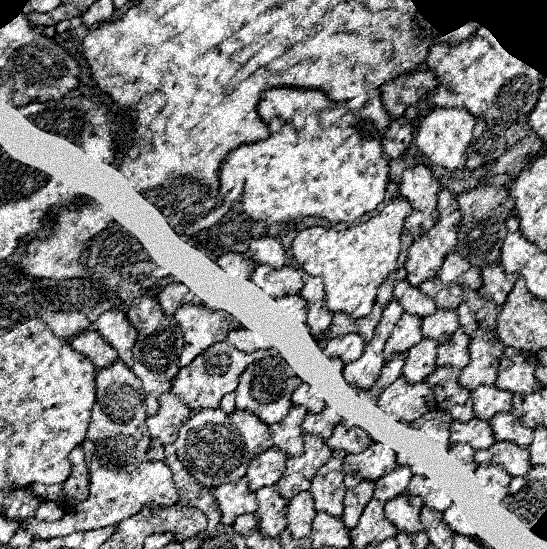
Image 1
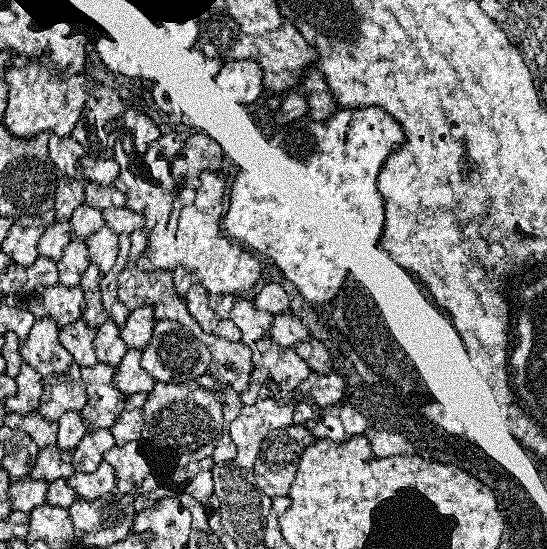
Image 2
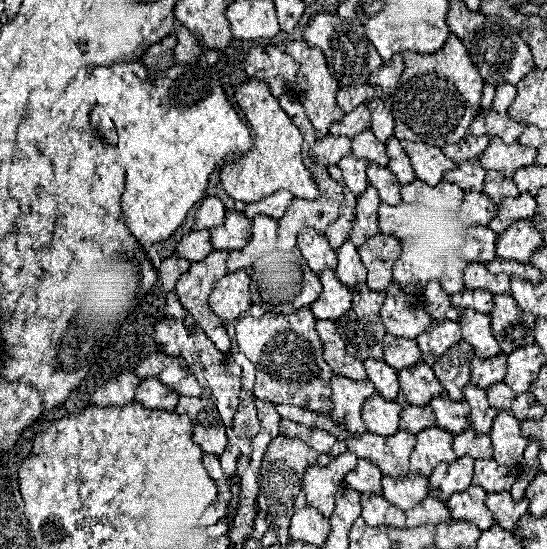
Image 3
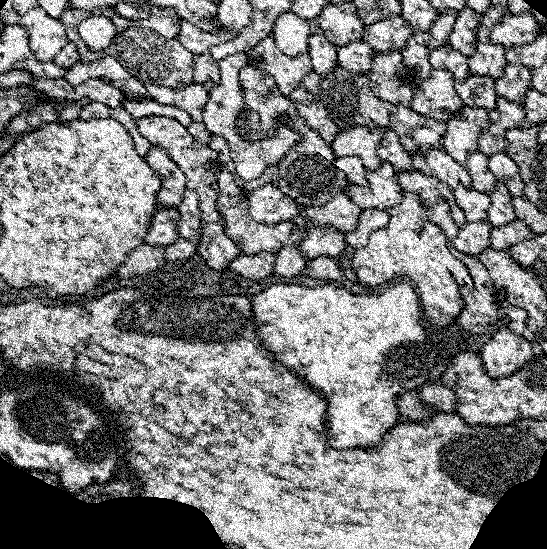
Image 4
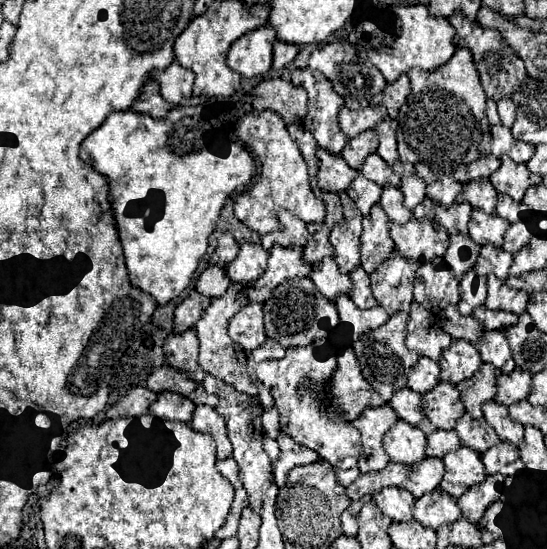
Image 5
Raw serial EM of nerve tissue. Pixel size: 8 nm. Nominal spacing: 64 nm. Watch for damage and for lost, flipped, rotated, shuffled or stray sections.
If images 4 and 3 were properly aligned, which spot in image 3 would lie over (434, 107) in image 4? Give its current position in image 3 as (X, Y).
(407, 256)

